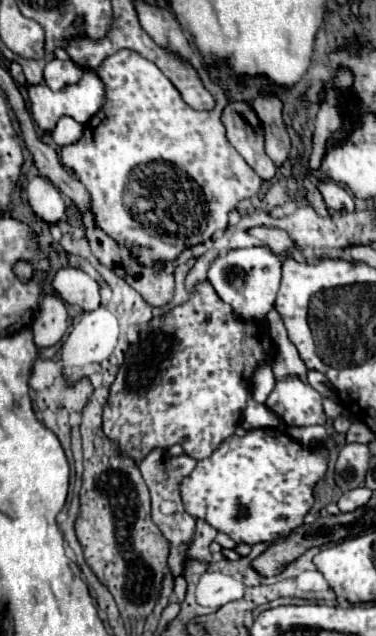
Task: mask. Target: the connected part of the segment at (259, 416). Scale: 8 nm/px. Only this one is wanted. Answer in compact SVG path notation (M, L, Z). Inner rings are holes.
M249 396L247 398L247 408L243 412L243 422L245 422L245 430L253 430L253 428L277 428L281 422L279 418L269 410L269 408L259 408L257 402Z

